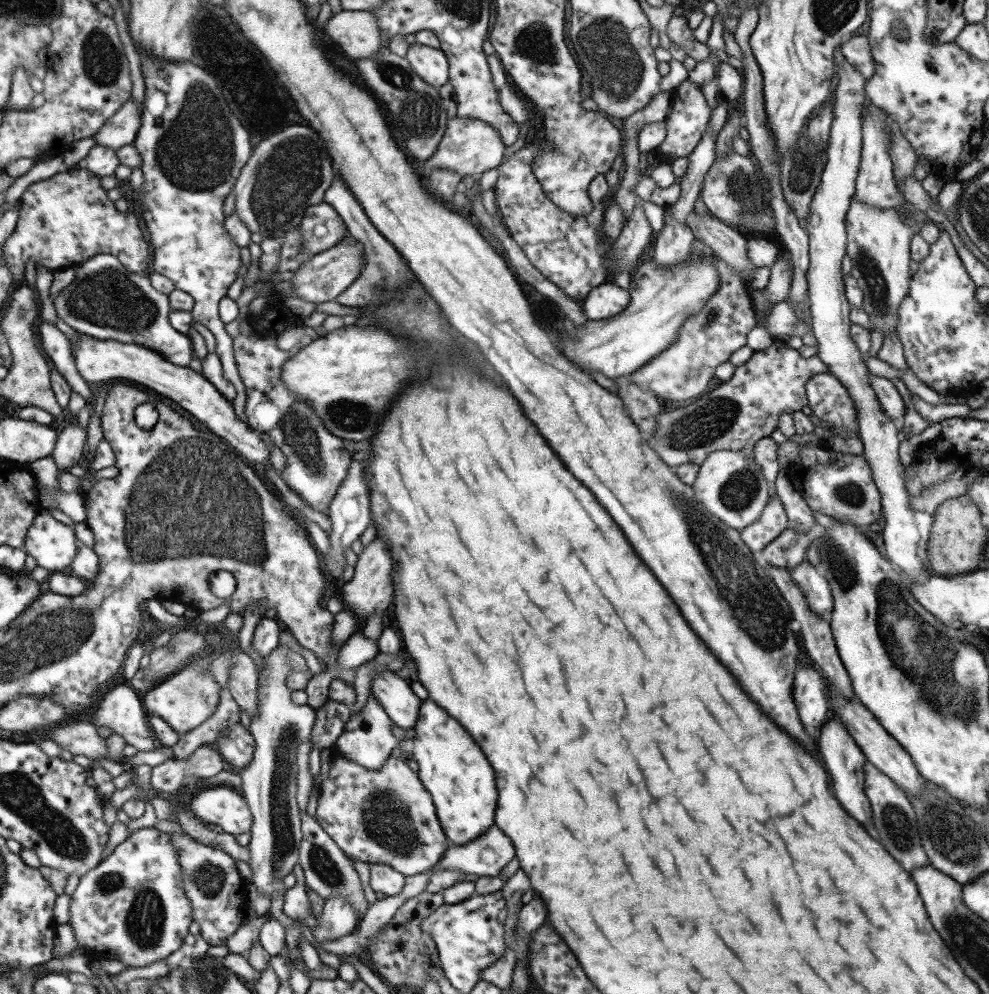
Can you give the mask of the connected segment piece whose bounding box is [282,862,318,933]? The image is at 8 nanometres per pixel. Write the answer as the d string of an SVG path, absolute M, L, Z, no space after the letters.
M298 862L293 865L291 873L295 877L295 884L283 894L283 916L301 921L301 924L308 926L312 933L318 923L310 913L309 900L304 889L304 874Z

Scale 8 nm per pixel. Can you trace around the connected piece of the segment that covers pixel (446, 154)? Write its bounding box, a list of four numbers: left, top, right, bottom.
[419,116,505,179]

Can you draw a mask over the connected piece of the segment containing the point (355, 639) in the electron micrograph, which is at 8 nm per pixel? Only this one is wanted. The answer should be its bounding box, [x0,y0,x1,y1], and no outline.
[337,631,378,669]

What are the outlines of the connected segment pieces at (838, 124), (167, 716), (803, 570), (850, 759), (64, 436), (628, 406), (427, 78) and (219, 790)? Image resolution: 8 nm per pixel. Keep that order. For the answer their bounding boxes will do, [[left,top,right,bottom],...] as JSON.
[[805,57,924,584],[140,656,220,734],[787,560,832,617],[815,719,871,828],[50,423,87,471],[611,375,661,433],[405,42,448,87],[189,785,252,835]]

